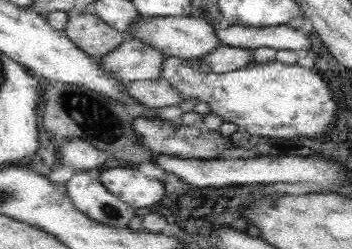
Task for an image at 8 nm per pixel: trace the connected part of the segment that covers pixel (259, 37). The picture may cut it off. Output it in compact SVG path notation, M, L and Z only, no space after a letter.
M228 26L215 29L217 43L221 46L249 49L260 47L273 47L279 49L291 49L297 53L304 53L309 47L309 37L297 29L287 26L271 27L245 27Z

